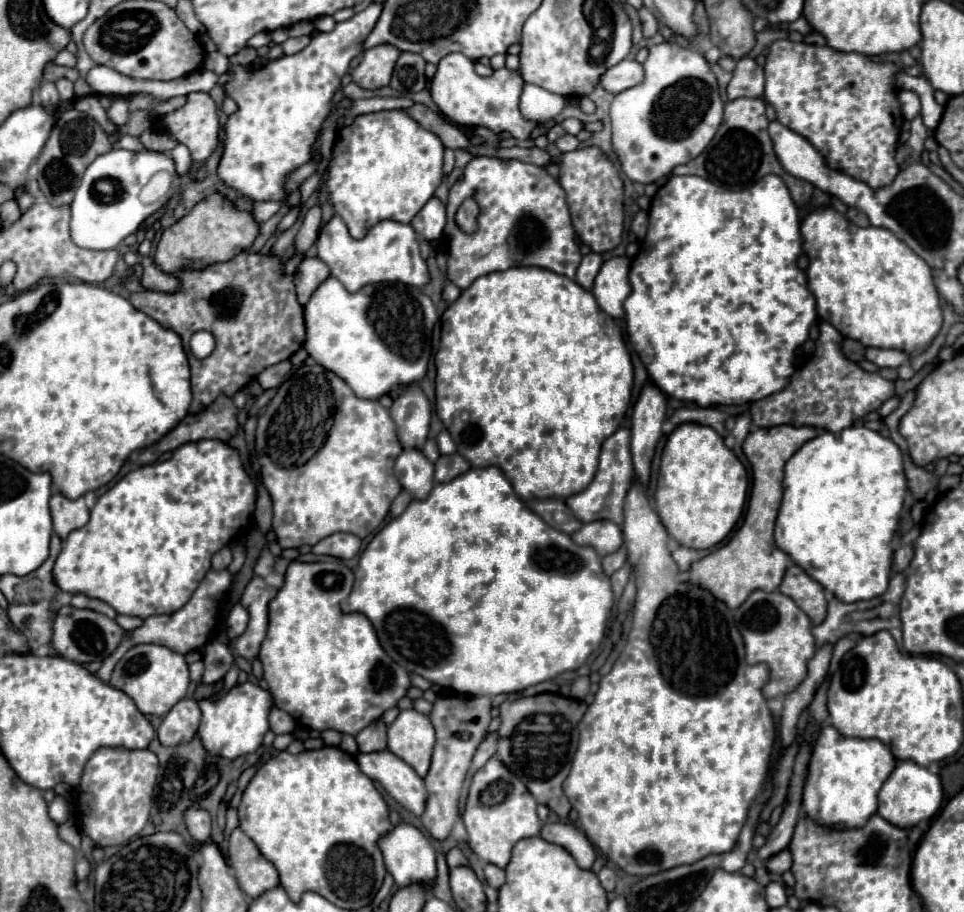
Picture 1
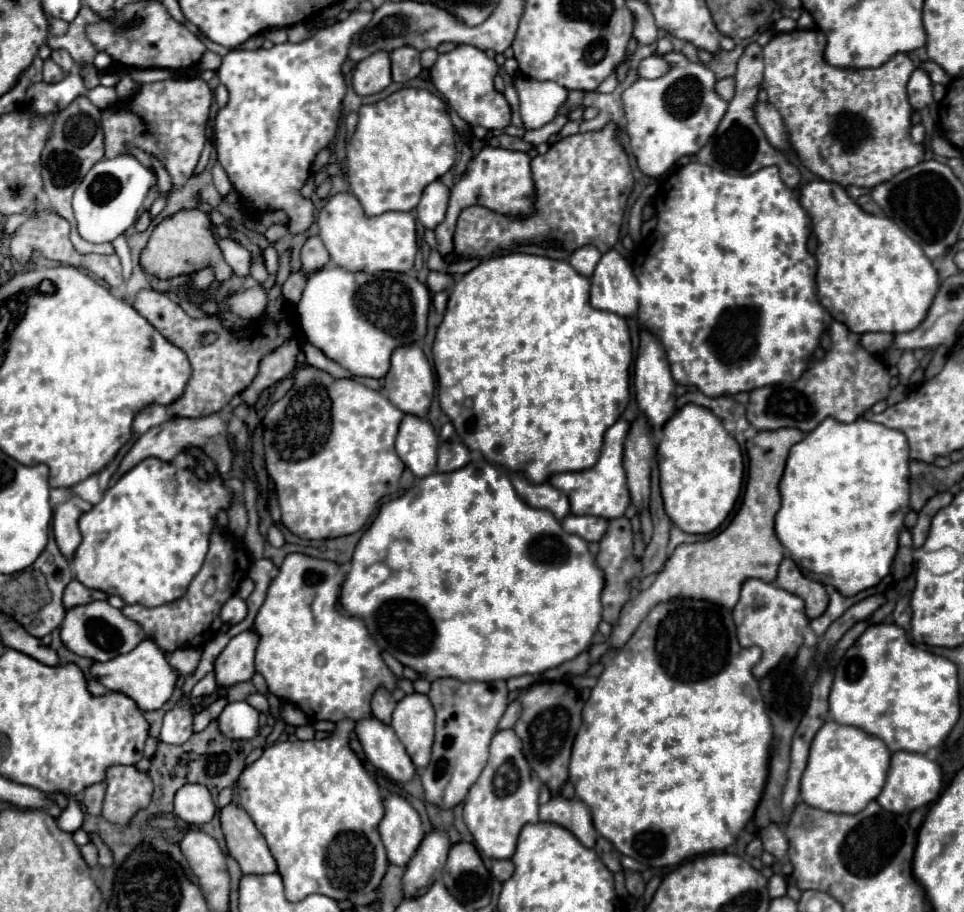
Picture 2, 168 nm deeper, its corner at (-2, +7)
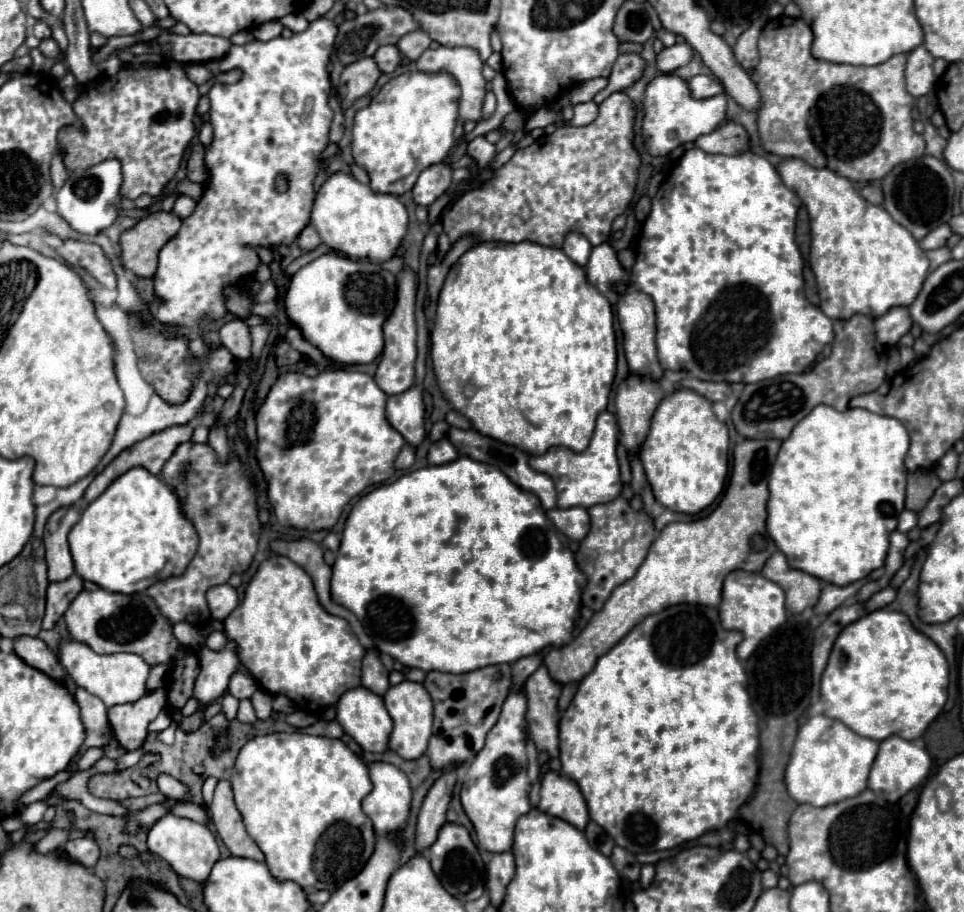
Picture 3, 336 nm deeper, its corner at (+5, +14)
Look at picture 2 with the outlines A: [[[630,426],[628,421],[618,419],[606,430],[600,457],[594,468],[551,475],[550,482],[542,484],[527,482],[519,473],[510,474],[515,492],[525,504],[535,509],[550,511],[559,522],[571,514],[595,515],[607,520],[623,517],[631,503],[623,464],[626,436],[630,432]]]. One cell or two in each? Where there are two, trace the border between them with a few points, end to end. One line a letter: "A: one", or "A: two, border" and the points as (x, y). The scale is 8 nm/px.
A: two, border (549, 483), (565, 494), (570, 504), (571, 513)

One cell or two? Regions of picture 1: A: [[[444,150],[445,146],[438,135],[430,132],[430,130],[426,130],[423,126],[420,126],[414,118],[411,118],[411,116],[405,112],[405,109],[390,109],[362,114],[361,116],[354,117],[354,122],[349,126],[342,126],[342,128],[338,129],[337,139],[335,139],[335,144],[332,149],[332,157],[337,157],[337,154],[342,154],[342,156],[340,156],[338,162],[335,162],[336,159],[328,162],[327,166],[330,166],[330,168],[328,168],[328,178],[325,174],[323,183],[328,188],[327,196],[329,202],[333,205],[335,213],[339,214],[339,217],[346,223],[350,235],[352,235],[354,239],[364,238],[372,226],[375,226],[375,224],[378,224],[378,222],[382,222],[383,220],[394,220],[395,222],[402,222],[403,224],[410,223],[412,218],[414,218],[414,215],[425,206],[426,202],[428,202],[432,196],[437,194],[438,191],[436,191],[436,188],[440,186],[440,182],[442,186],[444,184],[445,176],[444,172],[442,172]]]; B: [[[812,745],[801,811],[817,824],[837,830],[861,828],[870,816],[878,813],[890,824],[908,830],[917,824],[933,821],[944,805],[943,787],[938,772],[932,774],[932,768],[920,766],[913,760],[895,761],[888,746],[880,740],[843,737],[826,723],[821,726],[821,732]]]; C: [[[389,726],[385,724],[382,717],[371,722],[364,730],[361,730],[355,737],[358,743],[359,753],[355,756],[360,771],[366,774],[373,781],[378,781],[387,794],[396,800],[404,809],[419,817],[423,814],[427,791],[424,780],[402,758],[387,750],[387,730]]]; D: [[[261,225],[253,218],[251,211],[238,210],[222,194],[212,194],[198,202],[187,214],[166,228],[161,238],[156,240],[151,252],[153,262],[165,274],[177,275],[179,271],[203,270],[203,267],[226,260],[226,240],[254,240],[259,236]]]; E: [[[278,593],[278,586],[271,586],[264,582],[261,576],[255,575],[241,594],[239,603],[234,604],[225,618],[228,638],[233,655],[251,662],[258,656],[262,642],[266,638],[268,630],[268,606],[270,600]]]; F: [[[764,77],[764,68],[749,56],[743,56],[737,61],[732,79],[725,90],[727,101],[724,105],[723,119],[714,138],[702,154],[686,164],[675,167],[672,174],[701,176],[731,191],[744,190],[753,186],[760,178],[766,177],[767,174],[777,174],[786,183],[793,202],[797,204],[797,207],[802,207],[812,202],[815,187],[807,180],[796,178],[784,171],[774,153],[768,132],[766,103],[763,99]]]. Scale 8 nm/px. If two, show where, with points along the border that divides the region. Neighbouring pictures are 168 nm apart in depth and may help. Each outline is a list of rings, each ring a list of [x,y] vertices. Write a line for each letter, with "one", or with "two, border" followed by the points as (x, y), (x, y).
A: one
B: two, border (897, 761), (877, 791), (877, 812)
C: two, border (386, 749), (384, 748), (376, 752), (359, 753)
D: one
E: two, border (239, 602), (247, 612), (247, 625), (243, 632), (230, 640)
F: two, border (762, 97), (743, 96), (727, 101)

